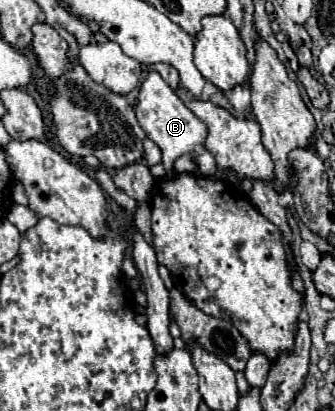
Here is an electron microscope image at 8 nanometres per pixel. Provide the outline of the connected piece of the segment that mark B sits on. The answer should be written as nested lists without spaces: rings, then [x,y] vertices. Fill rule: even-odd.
[[[149,70],[149,78],[139,88],[135,116],[141,124],[141,128],[147,132],[147,136],[161,148],[165,170],[171,170],[175,160],[185,154],[193,156],[193,160],[197,162],[197,168],[203,174],[211,174],[215,170],[215,158],[205,146],[207,126],[175,96],[171,86],[155,70]]]

